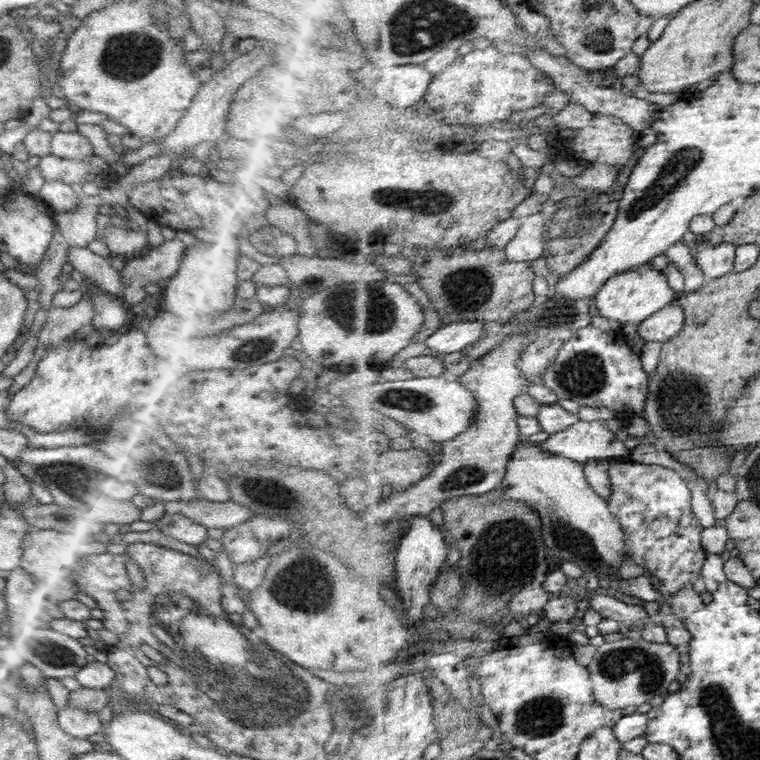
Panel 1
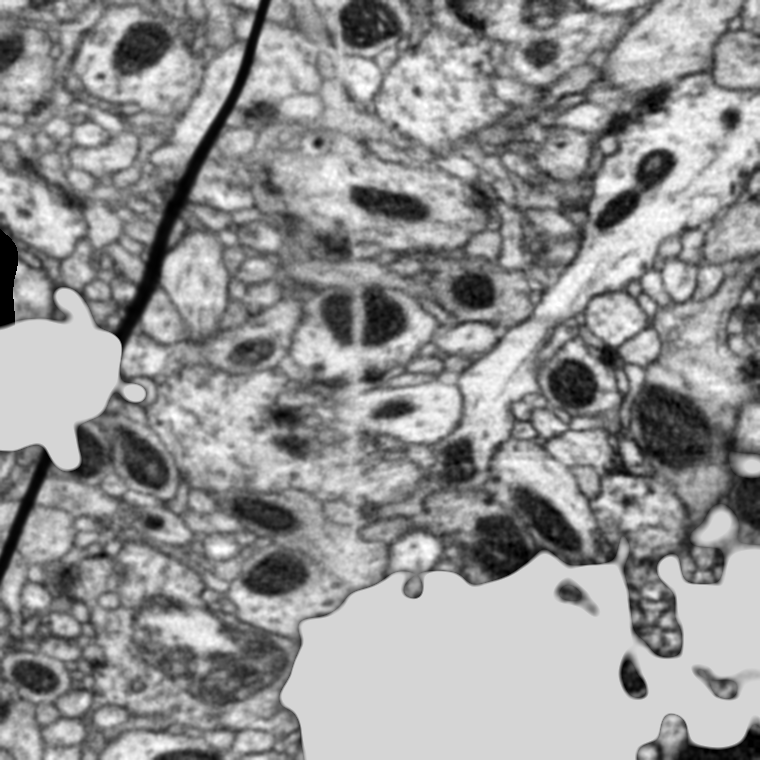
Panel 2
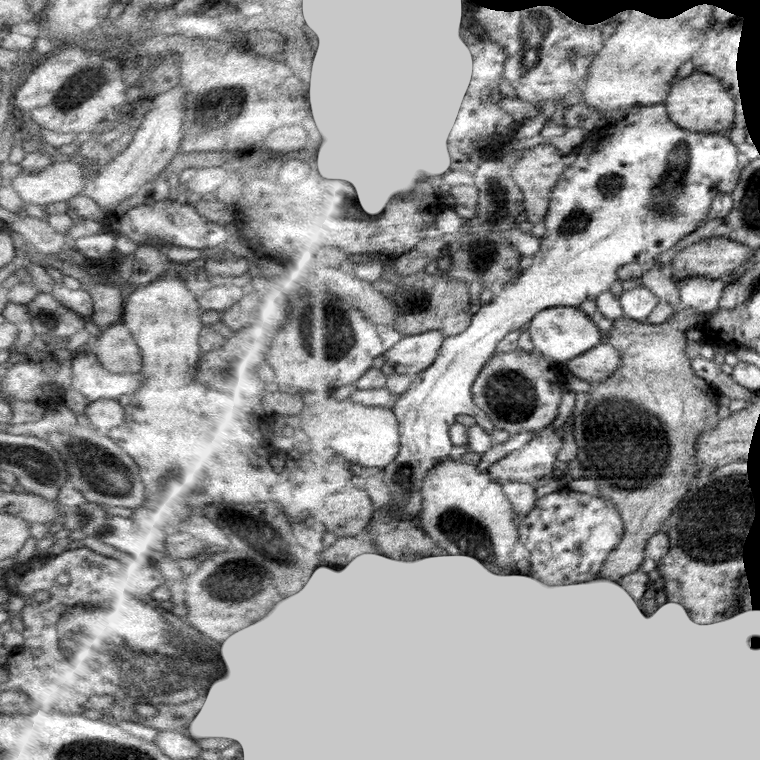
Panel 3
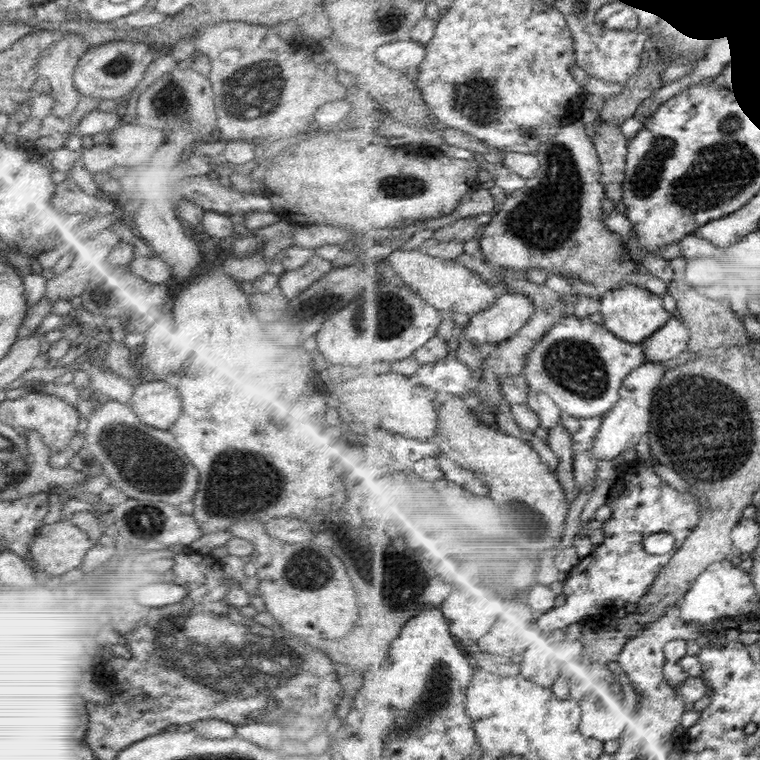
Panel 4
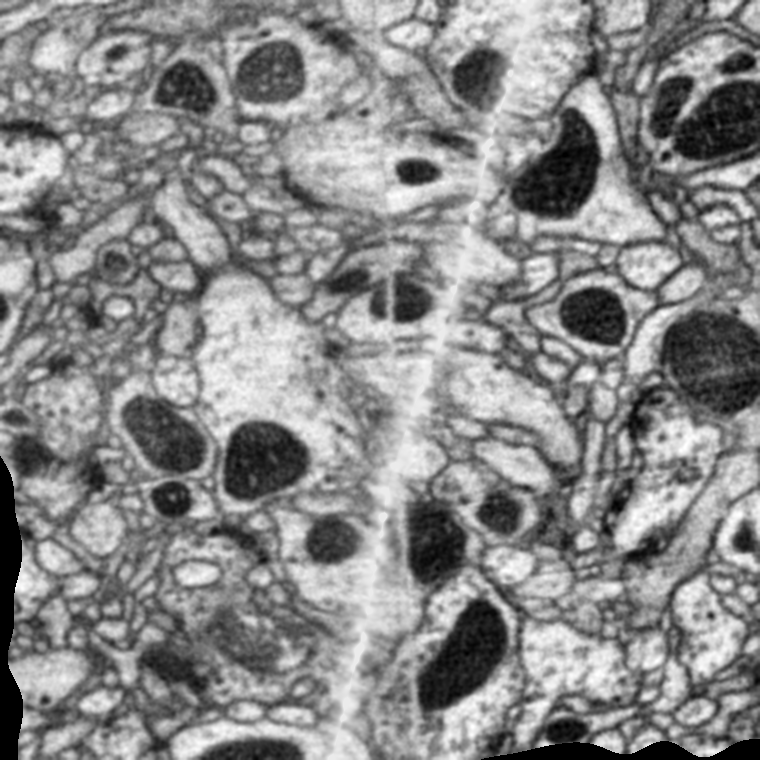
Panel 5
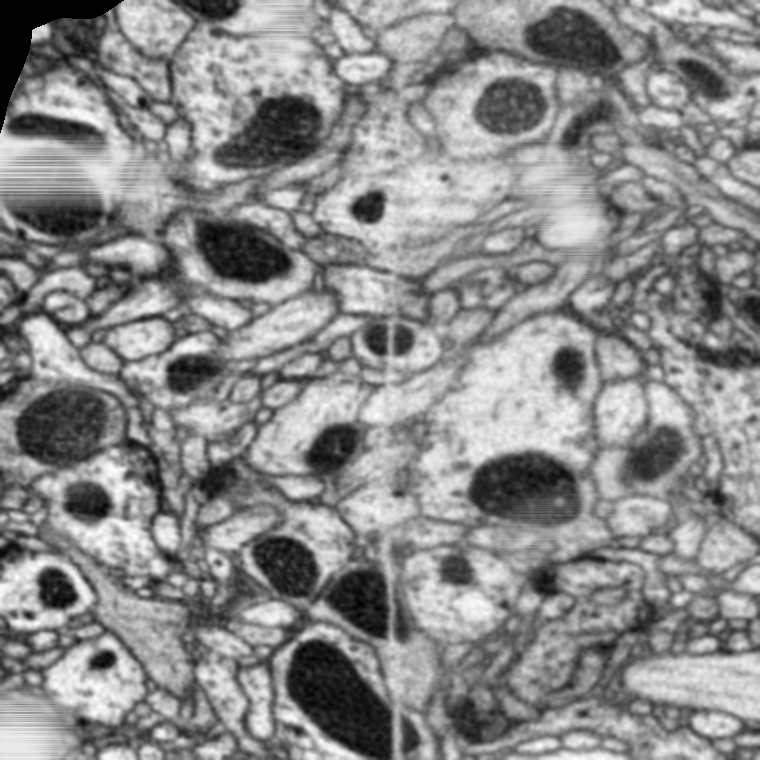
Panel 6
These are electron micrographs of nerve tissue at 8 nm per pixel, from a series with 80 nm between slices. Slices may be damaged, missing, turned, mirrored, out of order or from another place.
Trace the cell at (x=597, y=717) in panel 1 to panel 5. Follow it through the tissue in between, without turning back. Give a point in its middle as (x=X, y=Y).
(x=561, y=661)

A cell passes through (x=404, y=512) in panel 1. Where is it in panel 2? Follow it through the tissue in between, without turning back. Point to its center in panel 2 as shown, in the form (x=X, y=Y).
(x=691, y=155)

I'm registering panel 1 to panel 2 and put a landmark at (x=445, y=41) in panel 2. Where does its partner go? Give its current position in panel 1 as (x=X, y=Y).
(x=514, y=31)

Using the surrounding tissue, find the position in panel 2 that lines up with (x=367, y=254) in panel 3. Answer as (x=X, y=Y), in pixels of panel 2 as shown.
(x=411, y=249)

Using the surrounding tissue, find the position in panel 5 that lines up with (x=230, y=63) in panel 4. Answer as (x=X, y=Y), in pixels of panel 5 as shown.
(x=245, y=43)

